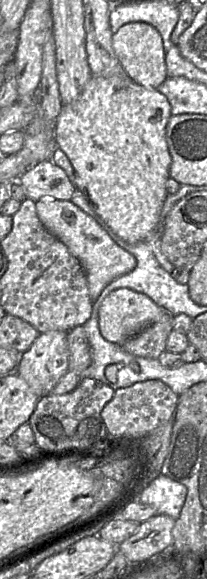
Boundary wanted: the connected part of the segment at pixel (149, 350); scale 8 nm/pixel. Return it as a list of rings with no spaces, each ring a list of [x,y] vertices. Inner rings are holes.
[[[164,311],[159,321],[126,340],[122,348],[137,357],[159,359],[166,351],[167,339],[173,331],[173,318],[172,314]]]

